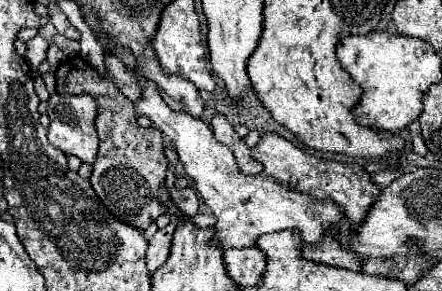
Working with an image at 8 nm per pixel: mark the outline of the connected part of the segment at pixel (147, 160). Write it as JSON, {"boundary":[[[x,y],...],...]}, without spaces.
{"boundary":[[[69,57],[59,65],[57,93],[91,93],[99,101],[99,115],[95,119],[99,133],[99,151],[93,165],[91,185],[99,199],[107,205],[107,209],[115,213],[115,217],[145,231],[159,215],[165,213],[159,203],[159,187],[165,181],[167,171],[167,159],[163,155],[163,133],[159,133],[159,129],[155,127],[139,127],[133,103],[117,89],[117,85],[107,75],[99,75],[81,57]]]}

